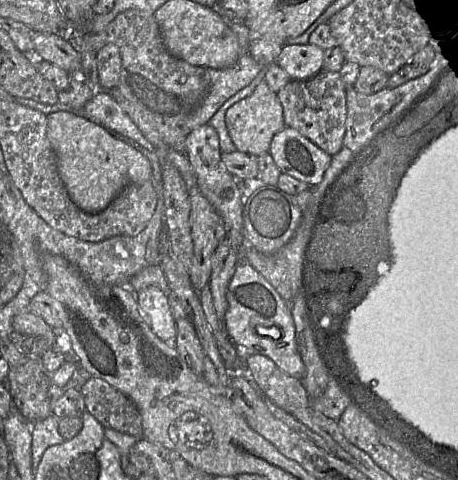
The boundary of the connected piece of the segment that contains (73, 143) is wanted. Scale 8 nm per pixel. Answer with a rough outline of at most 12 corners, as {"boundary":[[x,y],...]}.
{"boundary":[[78,114],[48,115],[71,200],[103,211],[153,177],[146,155]]}

